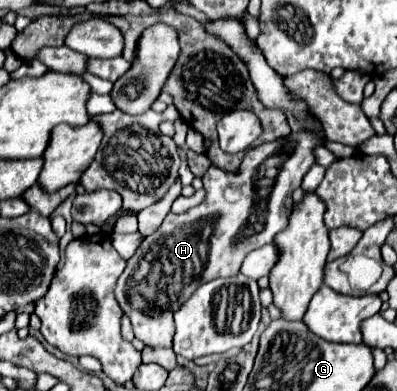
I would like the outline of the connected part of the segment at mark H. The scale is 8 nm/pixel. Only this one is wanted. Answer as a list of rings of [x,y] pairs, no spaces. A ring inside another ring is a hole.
[[[290,133],[284,139],[264,143],[256,149],[246,151],[236,173],[212,165],[202,177],[206,199],[186,213],[166,215],[162,227],[142,239],[136,253],[126,261],[126,269],[120,275],[114,291],[118,305],[132,321],[136,339],[140,339],[148,347],[172,347],[174,311],[180,309],[180,305],[186,303],[202,283],[208,283],[216,277],[238,275],[250,251],[272,243],[274,235],[288,227],[288,219],[294,209],[292,191],[300,187],[302,177],[314,165],[312,151],[318,141],[318,133]],[[272,155],[284,155],[284,163],[280,165],[268,199],[262,199],[258,197],[254,183],[258,179],[262,163]],[[228,187],[236,187],[236,201],[230,201],[230,197],[226,195]],[[246,227],[250,227],[250,235],[242,237],[242,229]],[[146,271],[158,271],[158,277],[148,277]],[[160,275],[164,277],[164,291],[160,291]]]

